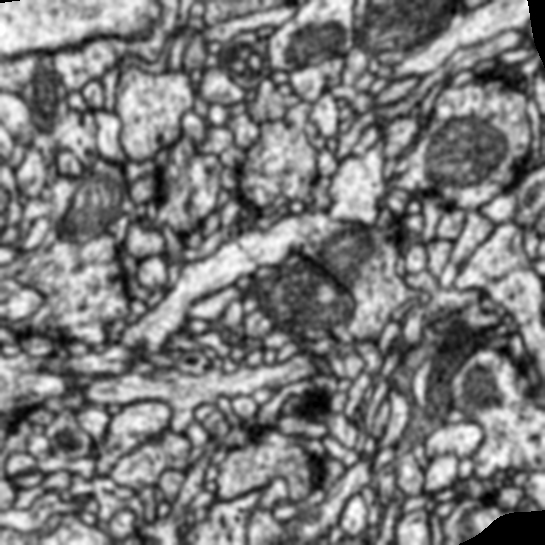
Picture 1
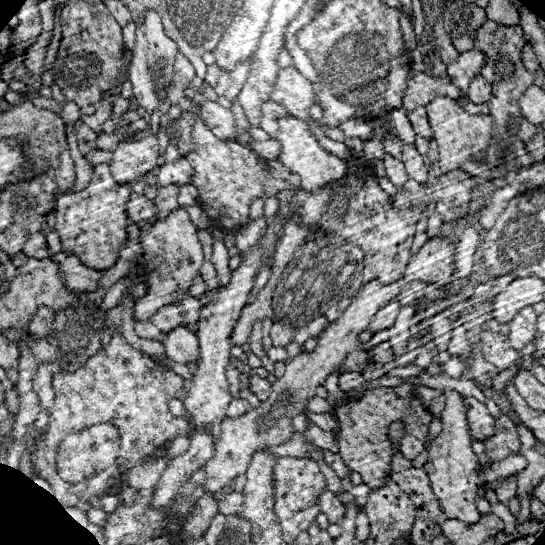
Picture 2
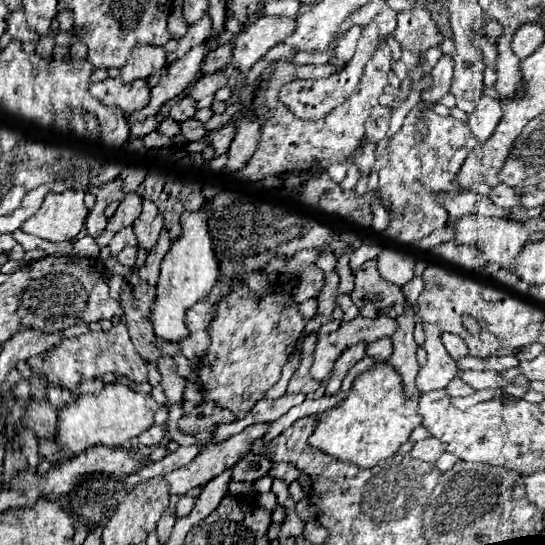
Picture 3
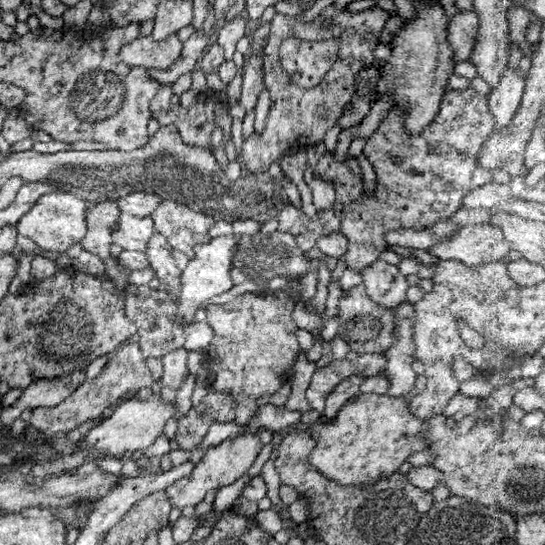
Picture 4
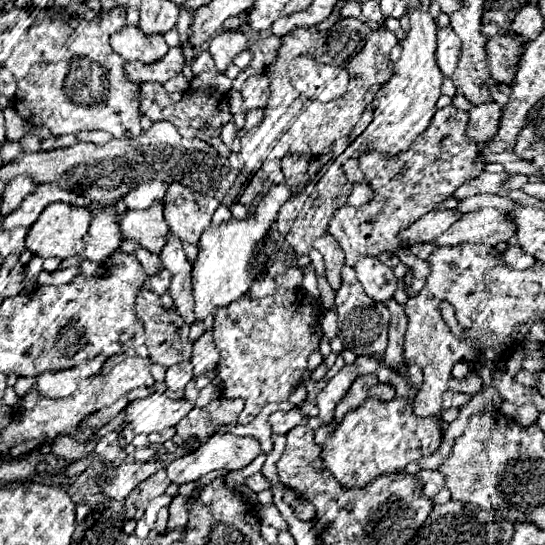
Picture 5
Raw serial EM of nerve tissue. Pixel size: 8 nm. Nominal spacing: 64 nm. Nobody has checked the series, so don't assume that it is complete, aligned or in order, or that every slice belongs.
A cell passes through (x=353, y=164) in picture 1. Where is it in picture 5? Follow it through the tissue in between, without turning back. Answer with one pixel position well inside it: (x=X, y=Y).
(x=224, y=268)

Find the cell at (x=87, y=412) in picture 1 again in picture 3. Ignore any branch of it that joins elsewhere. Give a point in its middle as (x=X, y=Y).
(x=505, y=196)

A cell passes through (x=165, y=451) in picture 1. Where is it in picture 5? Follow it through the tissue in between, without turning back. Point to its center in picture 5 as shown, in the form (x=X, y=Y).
(x=412, y=184)

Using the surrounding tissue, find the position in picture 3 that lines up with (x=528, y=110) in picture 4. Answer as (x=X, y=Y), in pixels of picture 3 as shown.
(x=506, y=135)

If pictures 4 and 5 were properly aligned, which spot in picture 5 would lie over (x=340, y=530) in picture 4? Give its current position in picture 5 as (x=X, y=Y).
(x=344, y=538)

